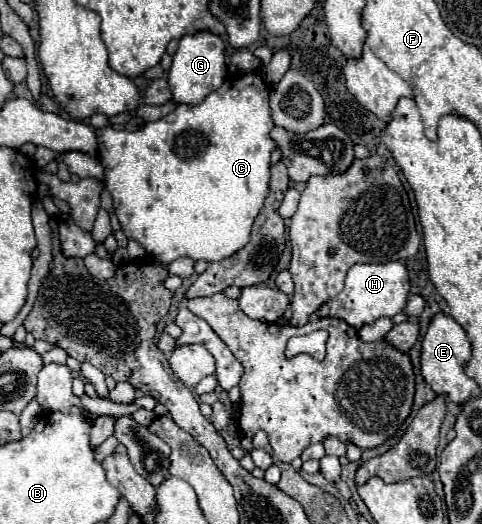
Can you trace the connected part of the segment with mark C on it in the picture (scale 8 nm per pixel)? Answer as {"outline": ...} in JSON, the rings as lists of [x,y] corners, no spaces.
{"outline":[[[252,72],[228,78],[202,104],[180,104],[174,112],[156,122],[146,122],[136,132],[114,130],[112,126],[96,130],[98,158],[106,172],[106,188],[112,194],[122,232],[142,244],[148,258],[162,264],[184,256],[194,262],[218,262],[248,244],[252,224],[268,194],[270,154],[276,148],[268,136],[274,126],[268,94],[268,84],[258,72]]]}

